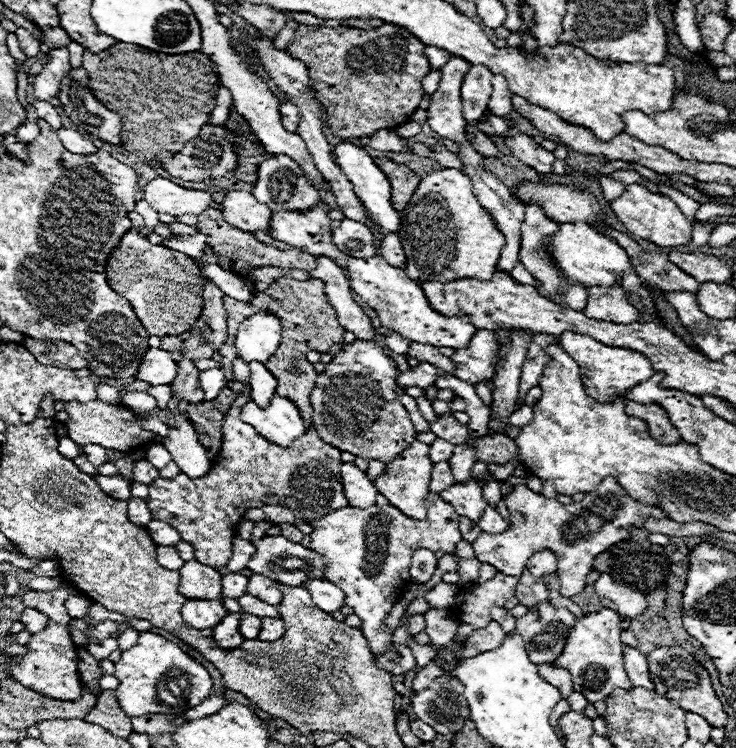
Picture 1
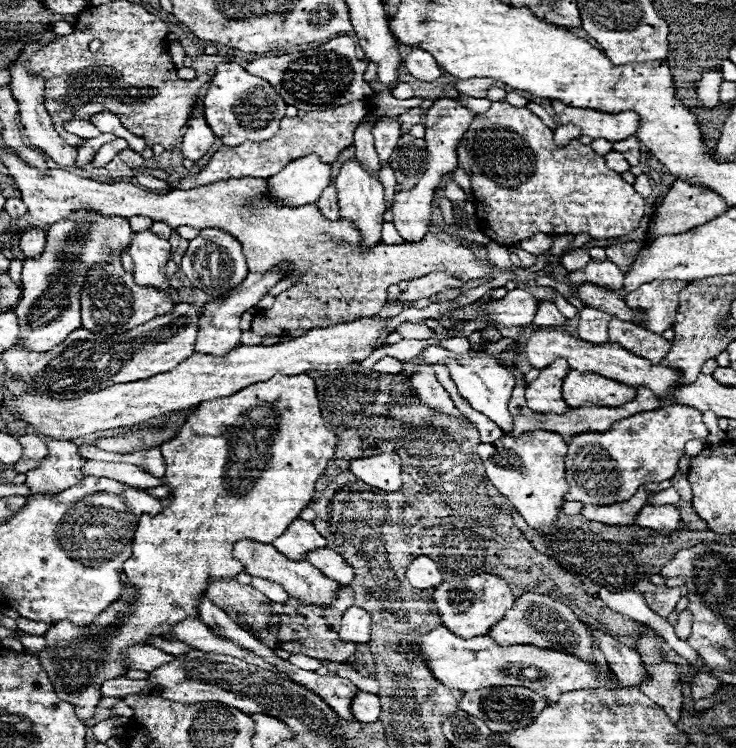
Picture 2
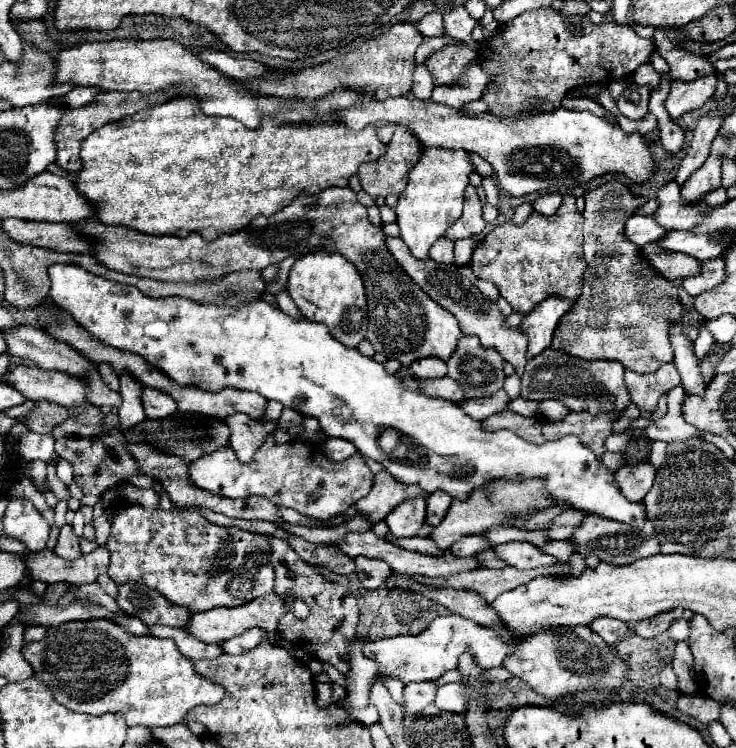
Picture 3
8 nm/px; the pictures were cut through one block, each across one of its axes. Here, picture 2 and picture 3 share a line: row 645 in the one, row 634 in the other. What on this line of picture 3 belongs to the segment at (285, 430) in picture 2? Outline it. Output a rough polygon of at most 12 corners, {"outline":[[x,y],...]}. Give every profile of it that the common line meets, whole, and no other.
{"outline":[[106,618],[24,644],[62,706],[172,726],[224,688]]}

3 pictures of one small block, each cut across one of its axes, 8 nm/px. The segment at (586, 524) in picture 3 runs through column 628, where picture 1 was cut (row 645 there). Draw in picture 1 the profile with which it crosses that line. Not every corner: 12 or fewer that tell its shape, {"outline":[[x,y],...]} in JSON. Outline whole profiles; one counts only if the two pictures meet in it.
{"outline":[[548,600],[516,618],[534,664],[554,662],[574,614]]}

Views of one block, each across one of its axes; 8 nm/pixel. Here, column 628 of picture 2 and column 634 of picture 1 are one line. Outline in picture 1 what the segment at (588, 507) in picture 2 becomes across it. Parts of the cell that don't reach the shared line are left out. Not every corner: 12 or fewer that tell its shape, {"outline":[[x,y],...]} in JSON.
{"outline":[[614,476],[562,504],[524,484],[512,528],[482,532],[476,558],[508,576],[548,548],[560,592],[580,594],[594,558],[664,518]]}

